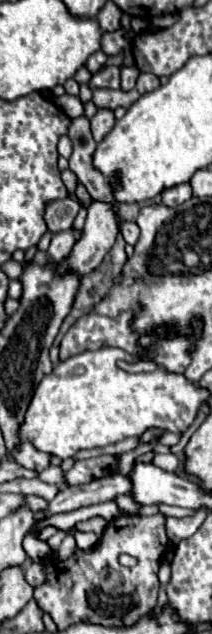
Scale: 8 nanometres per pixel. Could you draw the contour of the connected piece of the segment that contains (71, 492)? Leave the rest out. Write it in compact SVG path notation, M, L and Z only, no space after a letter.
M115 472L111 476L93 480L91 484L79 484L79 486L69 486L69 488L61 490L47 504L47 512L35 512L33 520L39 522L39 520L45 520L59 512L71 512L71 510L77 510L83 506L107 502L119 494L131 494L131 480L127 476L121 476L119 472Z

